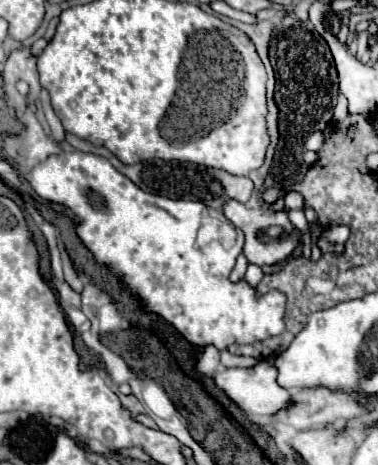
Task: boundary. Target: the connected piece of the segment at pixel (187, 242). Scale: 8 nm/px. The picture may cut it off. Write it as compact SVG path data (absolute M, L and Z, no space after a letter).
M83 151L51 155L45 163L35 167L27 179L39 197L63 203L81 217L77 235L95 259L109 265L109 269L125 281L131 293L141 299L145 311L153 311L169 321L189 343L199 347L217 345L219 349L225 349L231 343L255 343L271 335L279 335L285 329L283 293L269 291L269 297L253 297L255 293L248 284L229 281L235 259L243 249L245 235L221 211L211 209L201 201L173 201L161 195L145 193L121 175L107 159Z

